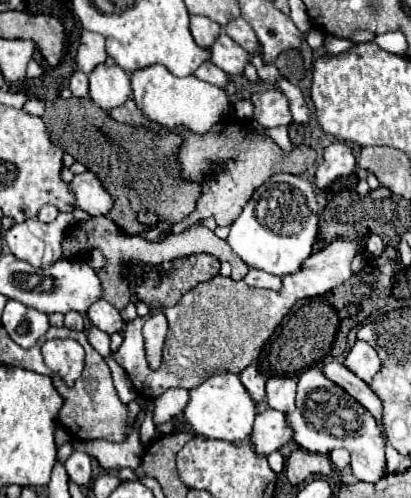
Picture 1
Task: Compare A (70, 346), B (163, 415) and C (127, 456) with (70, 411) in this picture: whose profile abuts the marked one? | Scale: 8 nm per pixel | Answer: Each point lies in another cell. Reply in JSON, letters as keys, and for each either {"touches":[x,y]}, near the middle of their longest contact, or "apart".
{"A":{"touches":[83,359]},"B":"apart","C":{"touches":[103,439]}}

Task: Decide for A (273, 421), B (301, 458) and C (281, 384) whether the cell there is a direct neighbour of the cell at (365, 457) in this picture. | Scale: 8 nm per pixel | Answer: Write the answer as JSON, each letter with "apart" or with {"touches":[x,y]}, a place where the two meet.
{"A":{"touches":[290,426]},"B":{"touches":[314,452]},"C":{"touches":[295,395]}}

